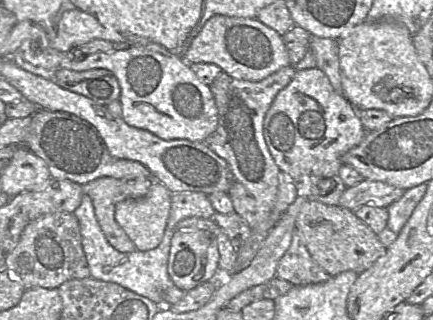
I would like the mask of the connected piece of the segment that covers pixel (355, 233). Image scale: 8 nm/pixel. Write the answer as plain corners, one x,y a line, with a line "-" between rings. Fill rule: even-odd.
309,199
299,210
296,230
303,238
311,257
331,277
349,270
361,274
387,251
378,235
354,211
338,205
327,205

